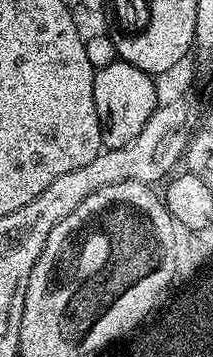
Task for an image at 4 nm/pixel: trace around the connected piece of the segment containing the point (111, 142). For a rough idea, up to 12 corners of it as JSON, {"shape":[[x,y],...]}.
{"shape":[[118,59],[95,70],[104,150],[125,148],[161,101]]}

